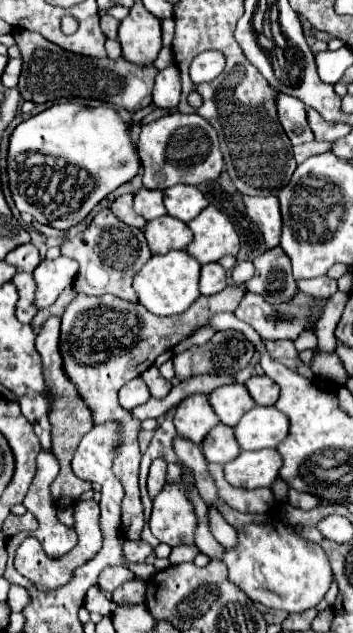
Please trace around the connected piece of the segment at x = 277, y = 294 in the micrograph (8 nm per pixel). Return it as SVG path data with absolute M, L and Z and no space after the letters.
M274 247L254 259L256 275L246 283L246 291L262 295L268 303L288 303L298 287L292 277L290 259L280 247Z

